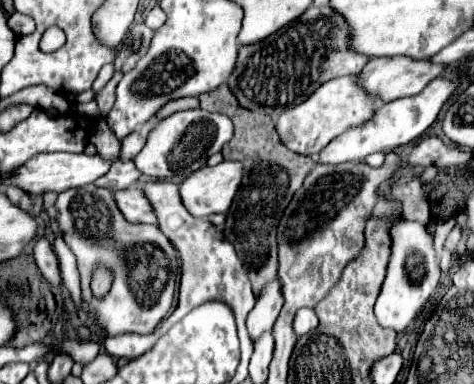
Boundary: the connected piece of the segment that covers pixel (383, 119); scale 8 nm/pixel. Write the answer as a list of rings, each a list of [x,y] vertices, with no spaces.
[[[433,79],[419,95],[405,97],[405,99],[395,99],[391,103],[385,103],[385,105],[377,107],[375,115],[367,123],[363,123],[363,127],[351,127],[351,131],[345,131],[343,135],[335,137],[323,149],[323,153],[319,153],[317,161],[319,163],[329,163],[329,165],[339,165],[339,163],[345,163],[345,161],[361,161],[369,153],[377,153],[377,151],[385,151],[385,149],[389,151],[389,149],[395,149],[399,145],[411,143],[413,139],[421,137],[423,131],[437,119],[443,103],[451,97],[455,87],[457,85],[453,81]]]

